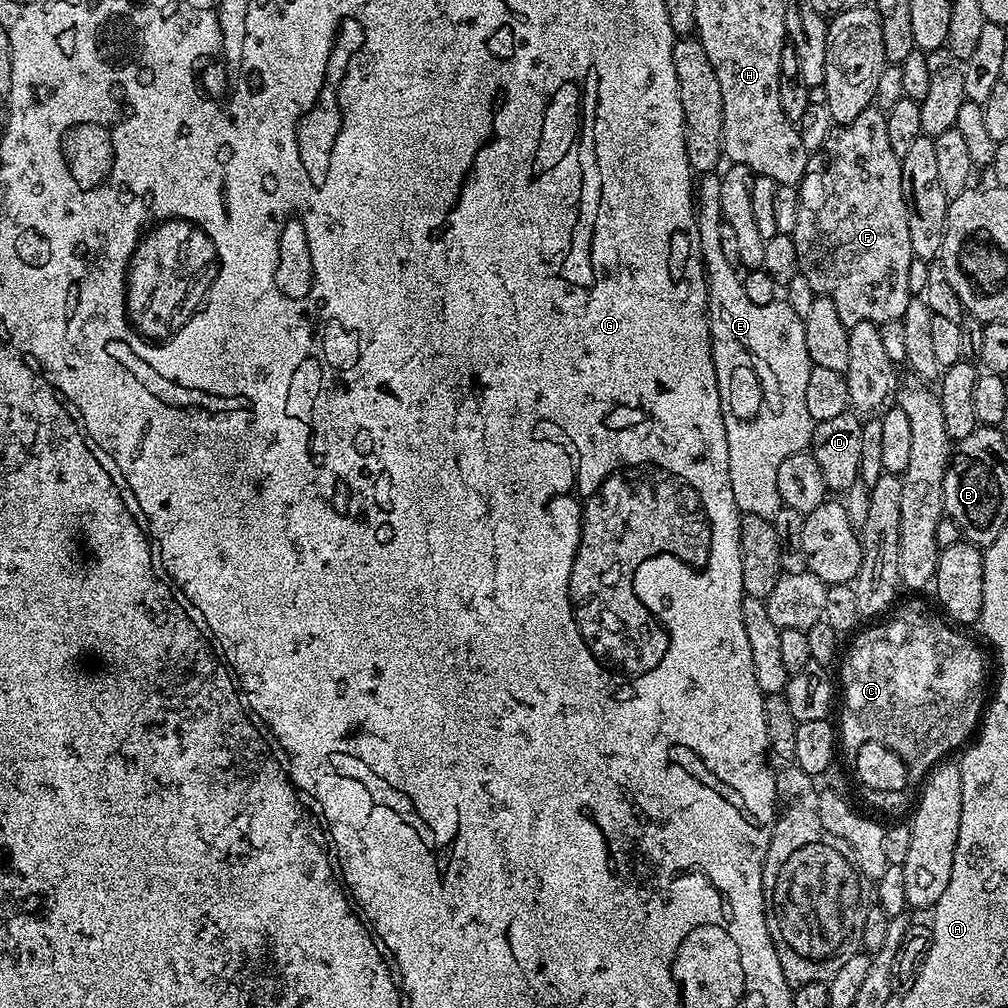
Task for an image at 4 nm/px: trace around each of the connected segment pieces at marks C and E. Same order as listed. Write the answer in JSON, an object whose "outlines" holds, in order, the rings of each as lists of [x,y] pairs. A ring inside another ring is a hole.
{"outlines":[[[[920,598],[913,604],[908,604],[904,608],[901,616],[896,616],[893,620],[885,619],[883,622],[876,622],[873,628],[865,627],[863,630],[857,631],[851,637],[852,649],[848,652],[848,661],[844,664],[844,688],[842,684],[842,704],[848,707],[848,712],[857,720],[858,723],[864,724],[864,736],[869,740],[877,740],[885,744],[890,750],[894,750],[894,754],[898,754],[898,758],[902,758],[902,762],[908,771],[909,781],[920,782],[927,777],[928,773],[941,763],[952,751],[963,749],[965,745],[973,739],[974,733],[977,731],[978,725],[984,715],[986,707],[986,695],[984,696],[984,656],[980,653],[980,648],[972,640],[967,640],[960,631],[957,630],[943,615],[931,612],[926,605],[920,601]]],[[[704,174],[698,180],[698,230],[704,259],[704,274],[708,278],[708,325],[712,335],[712,357],[718,378],[718,394],[722,406],[722,418],[726,426],[728,461],[730,462],[730,486],[734,490],[734,502],[741,513],[773,517],[782,507],[778,494],[778,466],[794,454],[805,451],[812,442],[814,421],[806,410],[806,381],[810,379],[812,359],[806,354],[806,330],[803,319],[794,314],[783,299],[776,299],[766,306],[750,302],[739,271],[725,261],[721,251],[719,230],[724,225],[720,214],[720,176]]]]}

